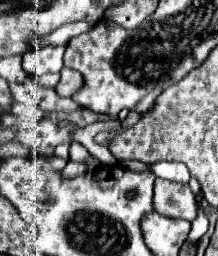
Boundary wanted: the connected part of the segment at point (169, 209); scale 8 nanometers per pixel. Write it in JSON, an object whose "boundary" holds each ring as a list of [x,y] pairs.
{"boundary":[[[156,178],[154,184],[154,210],[170,218],[196,216],[194,194],[188,184]]]}

